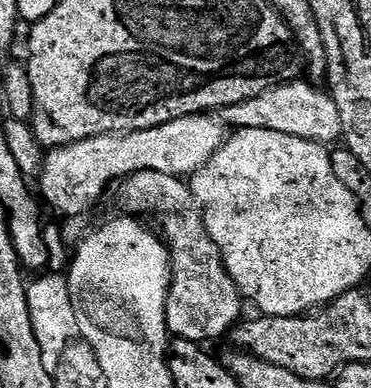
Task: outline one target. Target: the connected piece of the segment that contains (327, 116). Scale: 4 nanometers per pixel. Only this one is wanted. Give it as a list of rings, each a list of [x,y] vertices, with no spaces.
[[[303,78],[293,80],[289,84],[278,84],[276,88],[265,90],[265,94],[257,94],[257,98],[249,98],[245,102],[220,108],[217,116],[231,130],[280,132],[324,146],[331,146],[335,139],[338,141],[343,135],[341,114],[337,110],[335,99],[322,87]]]

